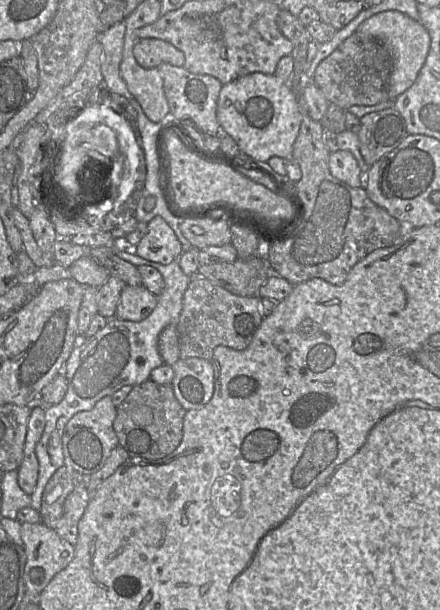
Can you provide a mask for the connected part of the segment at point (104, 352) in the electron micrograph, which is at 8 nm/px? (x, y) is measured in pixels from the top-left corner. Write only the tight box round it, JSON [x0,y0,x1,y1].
[30,241,190,511]

